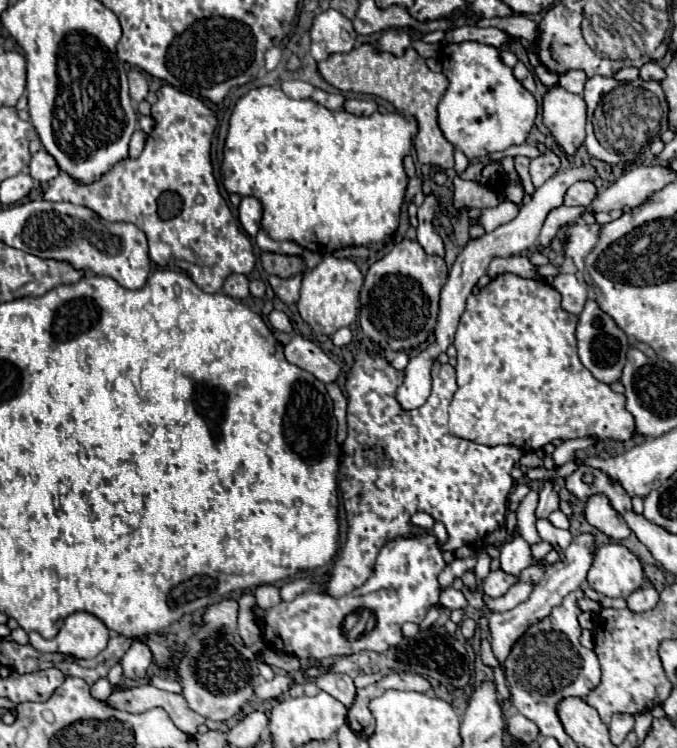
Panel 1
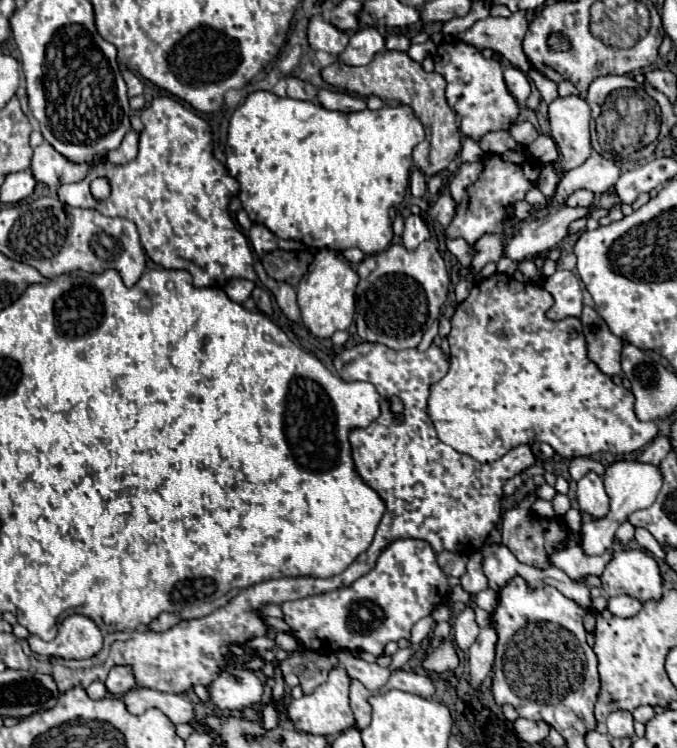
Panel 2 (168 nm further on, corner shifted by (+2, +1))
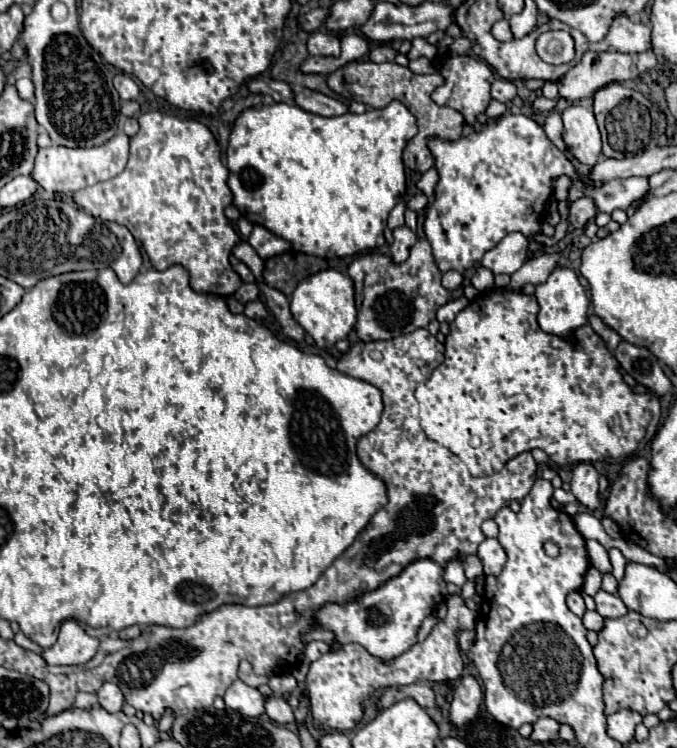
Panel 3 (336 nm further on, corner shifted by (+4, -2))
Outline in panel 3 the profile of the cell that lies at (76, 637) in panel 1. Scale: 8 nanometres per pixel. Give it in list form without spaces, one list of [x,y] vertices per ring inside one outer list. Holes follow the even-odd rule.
[[[65,620],[57,642],[43,652],[43,660],[49,666],[67,666],[67,664],[85,664],[89,662],[99,648],[99,640],[85,634],[79,622]]]

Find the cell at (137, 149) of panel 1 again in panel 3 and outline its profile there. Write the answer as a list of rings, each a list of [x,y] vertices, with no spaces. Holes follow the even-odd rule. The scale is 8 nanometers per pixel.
[[[115,134],[115,138],[107,140],[103,146],[95,148],[65,148],[65,146],[49,146],[41,148],[35,158],[35,168],[31,172],[33,180],[45,188],[47,192],[77,192],[81,188],[93,186],[97,182],[109,180],[123,172],[129,156],[129,136],[127,134]]]

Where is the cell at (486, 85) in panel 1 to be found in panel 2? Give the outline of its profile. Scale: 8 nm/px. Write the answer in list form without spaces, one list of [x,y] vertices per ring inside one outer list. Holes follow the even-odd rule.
[[[463,41],[441,43],[433,59],[435,71],[447,81],[447,103],[459,115],[459,131],[465,137],[479,141],[491,131],[509,131],[509,127],[519,117],[519,103],[509,93],[503,79],[503,69],[497,59],[485,59],[477,47]]]

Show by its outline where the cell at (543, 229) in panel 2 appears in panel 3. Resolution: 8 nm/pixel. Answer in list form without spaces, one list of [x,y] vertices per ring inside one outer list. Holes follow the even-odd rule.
[[[519,232],[507,234],[499,242],[499,246],[489,250],[481,258],[481,266],[491,270],[493,274],[513,274],[523,266],[523,262],[529,256],[527,244],[529,242],[527,242],[527,238],[523,234],[519,234]]]

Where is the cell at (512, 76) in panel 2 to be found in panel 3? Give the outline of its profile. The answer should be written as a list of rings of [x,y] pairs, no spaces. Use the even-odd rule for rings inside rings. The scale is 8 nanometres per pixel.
[[[497,78],[493,84],[491,84],[491,96],[503,104],[511,102],[515,96],[517,96],[517,88],[513,82],[509,80],[503,80],[503,78]]]

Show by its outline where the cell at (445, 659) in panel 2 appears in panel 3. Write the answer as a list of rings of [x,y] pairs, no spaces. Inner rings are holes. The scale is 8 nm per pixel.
[[[449,596],[447,608],[449,608],[447,616],[443,620],[437,620],[427,640],[415,644],[411,650],[395,658],[393,664],[385,664],[383,660],[371,656],[359,644],[341,644],[337,650],[329,650],[317,662],[313,662],[307,674],[307,690],[309,690],[313,720],[331,730],[341,730],[341,732],[351,730],[357,726],[357,722],[361,722],[365,714],[365,700],[377,688],[393,688],[413,682],[457,680],[463,672],[463,660],[455,634],[461,630],[473,630],[477,612],[469,610],[461,596]]]

